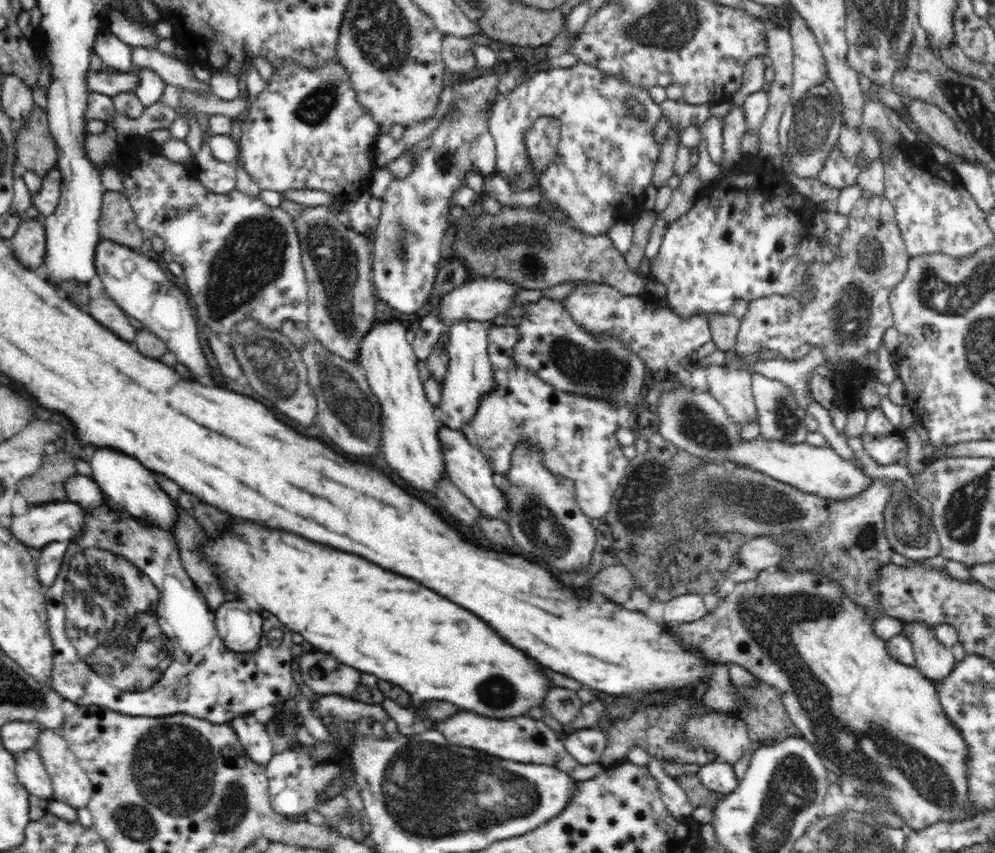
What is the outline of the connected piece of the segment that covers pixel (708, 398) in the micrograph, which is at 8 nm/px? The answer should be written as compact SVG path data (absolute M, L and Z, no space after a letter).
M677 389L662 392L658 408L650 414L660 421L658 431L664 441L672 442L676 448L689 452L692 457L702 457L703 461L734 461L742 467L762 473L766 477L796 487L803 493L818 495L824 499L847 499L861 493L875 478L864 474L860 466L844 460L830 447L810 445L806 442L783 443L765 440L758 436L756 440L742 440L741 426L731 420L724 406L718 402L709 390Z

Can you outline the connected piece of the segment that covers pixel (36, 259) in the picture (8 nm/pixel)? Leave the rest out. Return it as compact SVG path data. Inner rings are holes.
M43 218L24 219L7 243L16 259L34 271L44 262L46 237Z

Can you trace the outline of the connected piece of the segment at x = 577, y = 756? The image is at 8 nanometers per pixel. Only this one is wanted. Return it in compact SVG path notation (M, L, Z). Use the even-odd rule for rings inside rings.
M583 728L563 738L566 751L574 760L583 765L599 763L606 748L606 734L599 728Z

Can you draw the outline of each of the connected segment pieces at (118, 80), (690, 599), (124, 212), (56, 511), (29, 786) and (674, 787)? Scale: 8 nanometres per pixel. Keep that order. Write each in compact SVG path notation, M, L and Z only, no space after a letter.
M133 68L132 71L128 72L88 70L88 76L86 76L88 89L90 92L100 92L100 94L107 94L110 97L120 93L134 93L139 85L136 69L138 68Z
M695 592L676 596L674 600L664 603L664 620L666 622L694 622L706 613L702 595Z
M106 190L102 216L99 218L100 237L134 249L143 242L142 229L135 221L133 208L125 194Z
M66 501L45 503L44 505L32 504L28 510L20 515L11 515L9 530L14 537L27 547L42 548L54 541L72 541L80 537L87 528L86 516L89 512L80 507L80 504Z
M26 749L15 756L15 771L20 784L34 796L50 801L53 786L36 749Z
M650 757L647 767L648 771L652 773L652 777L656 779L656 787L660 791L660 797L662 797L668 813L674 815L676 819L692 816L694 806L688 800L686 791L663 771L663 764L660 759Z

